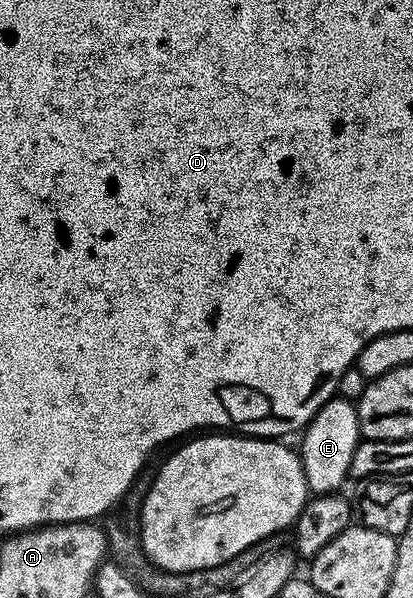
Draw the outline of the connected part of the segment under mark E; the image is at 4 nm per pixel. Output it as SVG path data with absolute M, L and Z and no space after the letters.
M332 398L324 402L302 433L303 445L298 445L299 459L303 461L308 489L316 497L340 491L347 476L352 475L351 463L359 449L359 414L356 405L344 398Z

